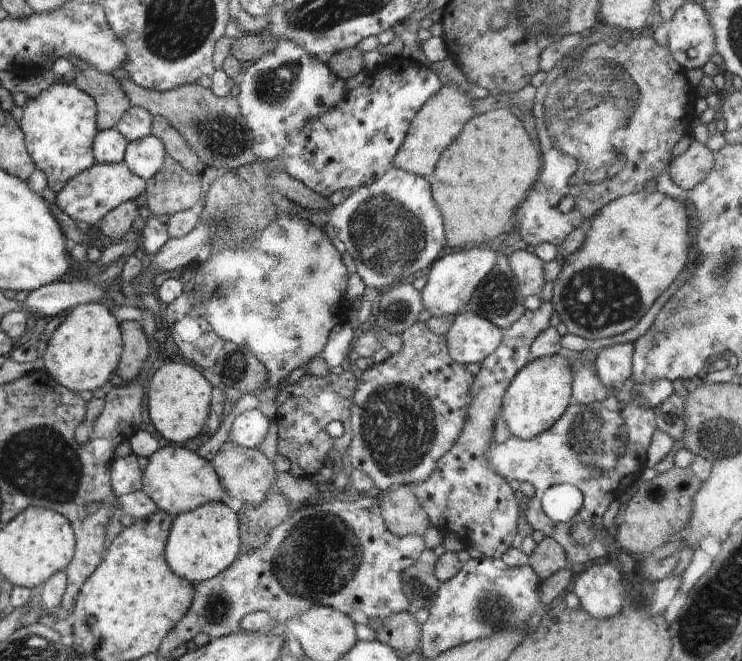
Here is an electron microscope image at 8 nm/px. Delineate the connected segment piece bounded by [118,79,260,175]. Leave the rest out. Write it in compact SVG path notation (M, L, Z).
M119 79L118 84L126 92L132 107L142 107L152 116L160 115L166 118L182 134L182 138L199 160L204 162L206 167L214 166L219 175L260 161L252 150L254 137L242 118L234 93L218 98L210 88L197 83L180 84L178 88L164 92L148 90L126 79Z

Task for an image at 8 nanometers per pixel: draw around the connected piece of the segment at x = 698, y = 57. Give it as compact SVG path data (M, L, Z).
M686 1L668 23L668 48L686 72L702 68L716 53L714 30L700 4Z

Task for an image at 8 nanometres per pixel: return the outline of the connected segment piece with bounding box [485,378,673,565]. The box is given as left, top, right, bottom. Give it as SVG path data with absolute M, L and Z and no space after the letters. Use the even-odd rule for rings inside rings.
M634 378L628 379L622 388L616 392L616 394L609 394L604 400L600 402L592 402L592 404L572 404L564 411L564 414L548 428L538 434L536 438L528 438L522 440L522 438L511 437L498 444L494 441L490 446L490 450L485 452L486 458L488 458L488 464L494 466L494 470L507 481L519 480L520 482L528 482L532 484L535 489L534 497L523 510L526 516L527 522L532 526L534 530L539 530L546 537L554 538L560 546L564 549L567 559L570 565L586 564L590 560L596 558L596 554L600 550L594 550L596 546L582 546L582 544L576 544L572 540L572 526L576 526L578 522L586 522L586 524L592 524L594 529L598 532L603 529L602 516L606 512L606 508L611 503L612 499L619 499L625 490L622 489L624 482L633 482L640 476L645 467L647 458L647 449L650 444L652 434L657 428L656 416L654 414L654 408L666 400L673 393L672 382L666 380L666 378L656 378L654 382L650 384L635 383ZM634 392L638 396L642 396L648 404L648 408L639 406L634 402ZM557 484L569 484L578 488L583 494L582 508L578 511L578 514L563 524L557 524L553 520L550 520L544 510L542 510L541 500L542 495L548 488Z

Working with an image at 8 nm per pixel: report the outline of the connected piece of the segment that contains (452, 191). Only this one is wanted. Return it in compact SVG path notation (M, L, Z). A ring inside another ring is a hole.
M511 108L474 115L442 152L430 182L434 204L443 216L447 248L476 247L512 229L512 212L524 202L542 168L541 155L522 124Z

